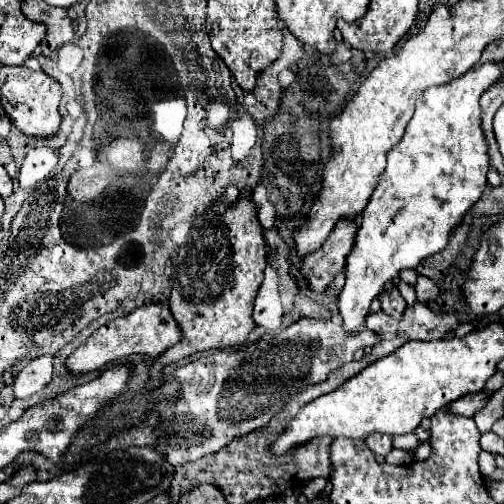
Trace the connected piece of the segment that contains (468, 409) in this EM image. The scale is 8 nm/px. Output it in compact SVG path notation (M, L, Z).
M484 390L472 396L462 396L460 400L456 400L456 404L450 404L450 412L454 414L462 414L462 416L474 416L478 410L482 410L482 406L486 404L486 400L490 398L490 394L486 394Z

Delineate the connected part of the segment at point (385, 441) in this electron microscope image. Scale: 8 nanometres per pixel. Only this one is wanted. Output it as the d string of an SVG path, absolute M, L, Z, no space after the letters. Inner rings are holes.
M372 434L368 436L366 440L368 448L374 452L374 454L388 454L392 450L392 436L380 436L380 434Z

